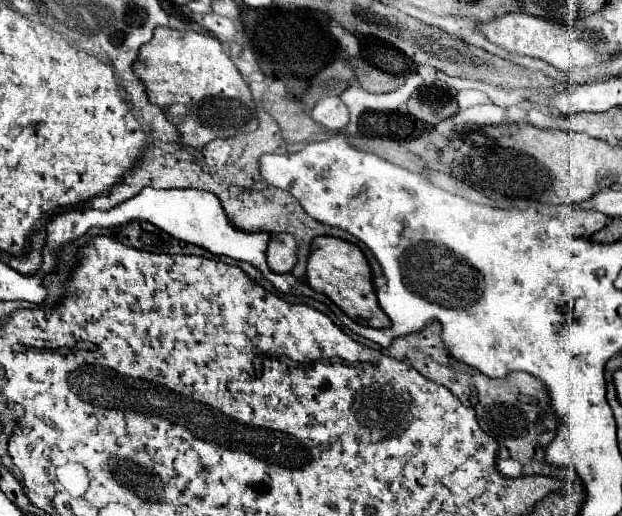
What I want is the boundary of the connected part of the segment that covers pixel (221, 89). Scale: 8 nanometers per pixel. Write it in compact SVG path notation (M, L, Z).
M157 27L153 41L139 49L133 69L145 83L149 101L159 105L179 129L183 145L203 149L213 139L229 139L259 127L257 105L249 85L219 39L209 33Z

